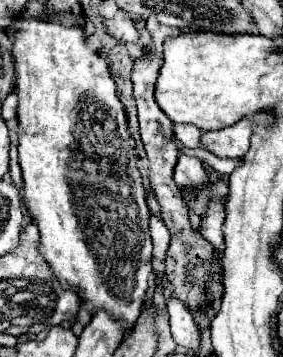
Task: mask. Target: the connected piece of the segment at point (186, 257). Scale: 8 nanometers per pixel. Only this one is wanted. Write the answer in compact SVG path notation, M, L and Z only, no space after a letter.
M154 52L144 54L138 62L134 62L132 84L134 84L134 100L136 100L136 106L138 106L140 136L142 136L148 160L150 160L148 180L150 180L150 186L152 186L152 190L156 194L156 200L162 208L162 220L172 234L172 240L170 240L170 246L168 246L168 252L166 252L166 260L164 260L166 262L164 274L174 288L172 298L180 300L188 310L208 312L214 302L222 300L222 294L224 294L222 272L224 270L222 270L222 264L218 264L218 254L216 254L214 246L208 244L206 238L190 226L188 206L184 204L180 188L172 180L174 166L176 166L176 160L178 160L178 148L176 148L176 142L174 142L174 136L172 136L172 122L164 116L164 112L158 108L158 104L154 100L156 78L158 78L160 66L162 66L162 60Z

